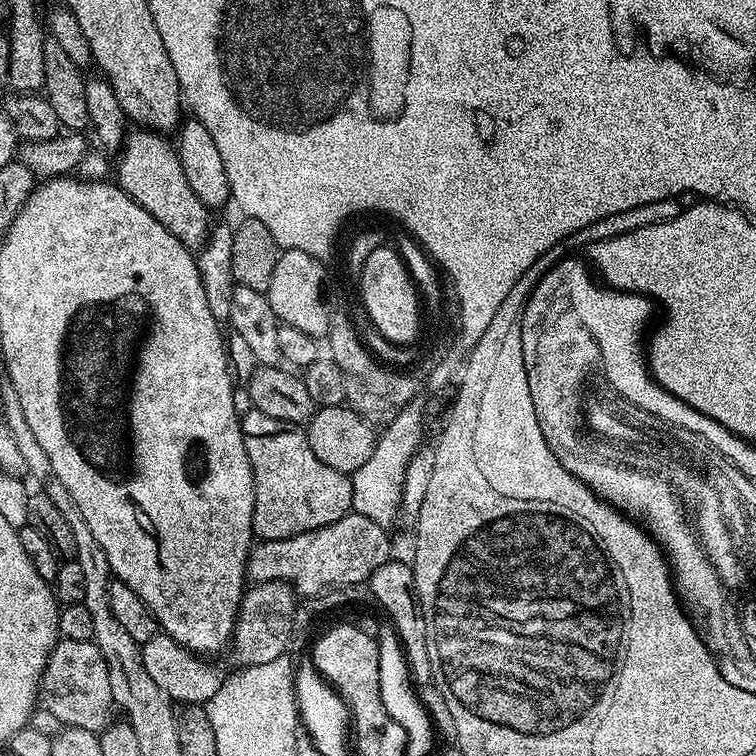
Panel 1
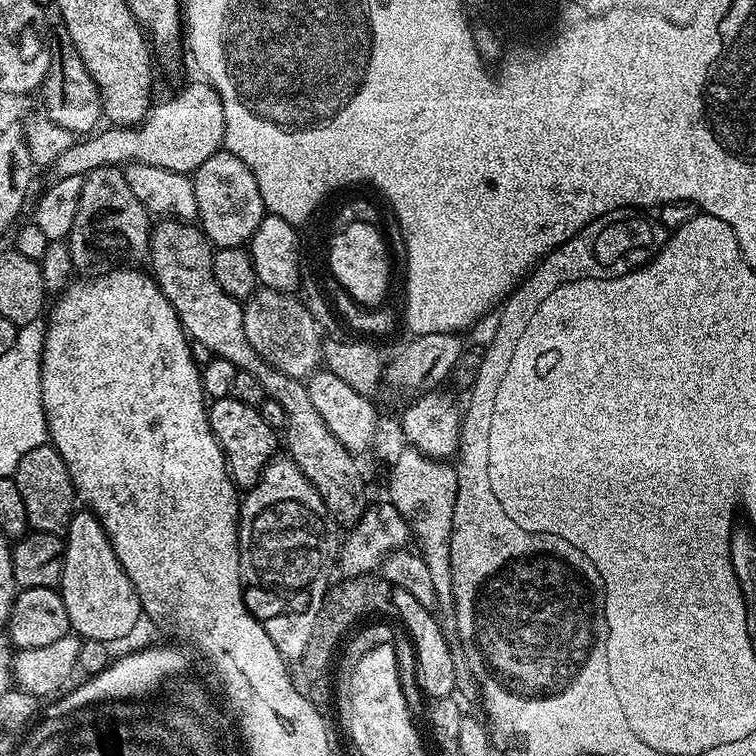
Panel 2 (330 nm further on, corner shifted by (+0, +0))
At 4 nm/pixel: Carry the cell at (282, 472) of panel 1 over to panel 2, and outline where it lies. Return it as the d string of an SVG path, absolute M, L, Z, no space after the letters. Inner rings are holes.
M231 395L211 401L208 408L208 424L212 428L212 433L216 435L220 448L224 451L224 461L228 463L228 475L232 483L240 490L253 488L260 481L261 472L277 455L277 429L266 426L257 409L242 403L241 400L233 400Z

